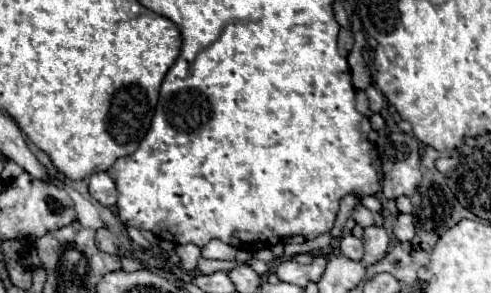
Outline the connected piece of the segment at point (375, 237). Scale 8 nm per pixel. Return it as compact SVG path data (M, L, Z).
M377 225L365 227L363 245L365 245L363 263L367 263L367 265L377 263L379 259L383 259L383 255L389 249L389 233L385 231L385 227L377 227Z

